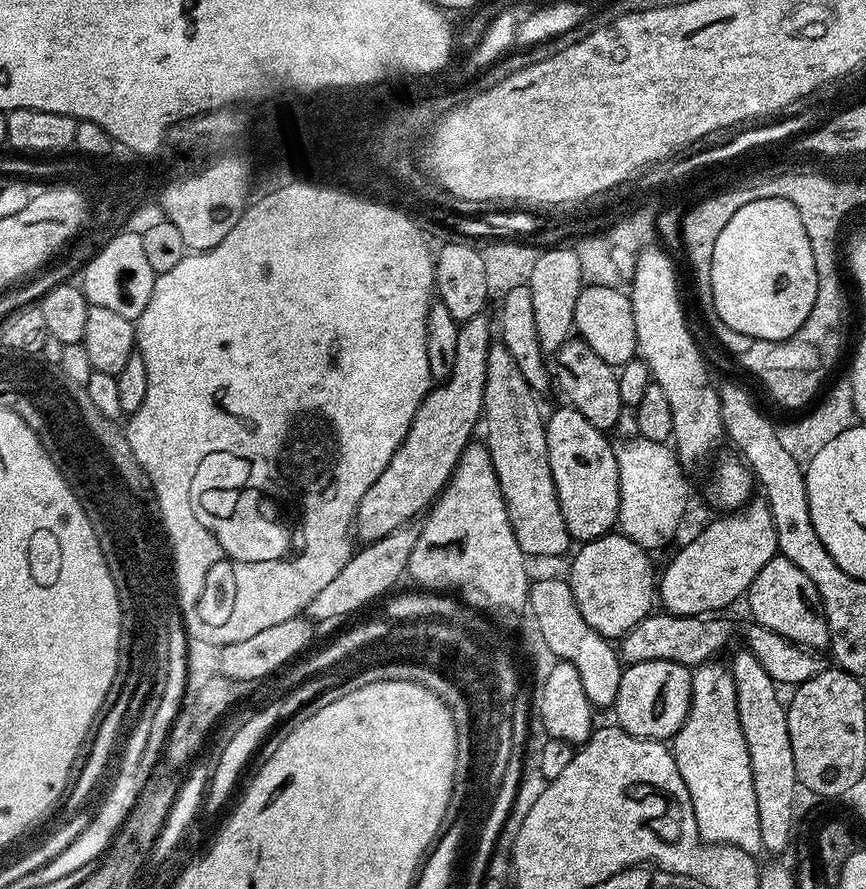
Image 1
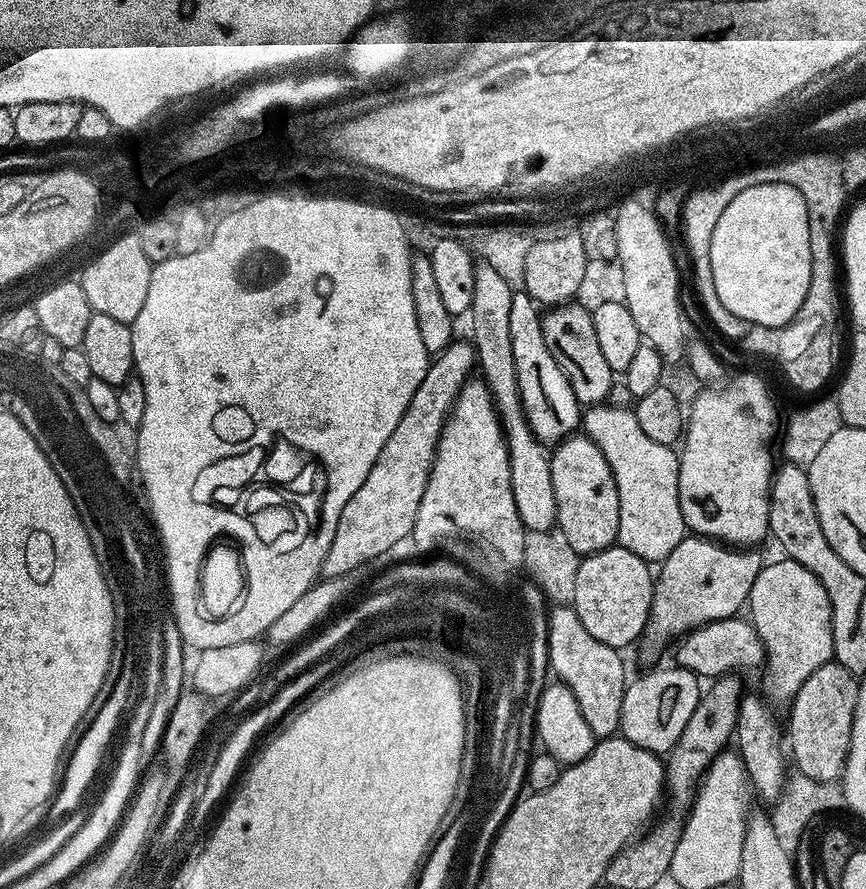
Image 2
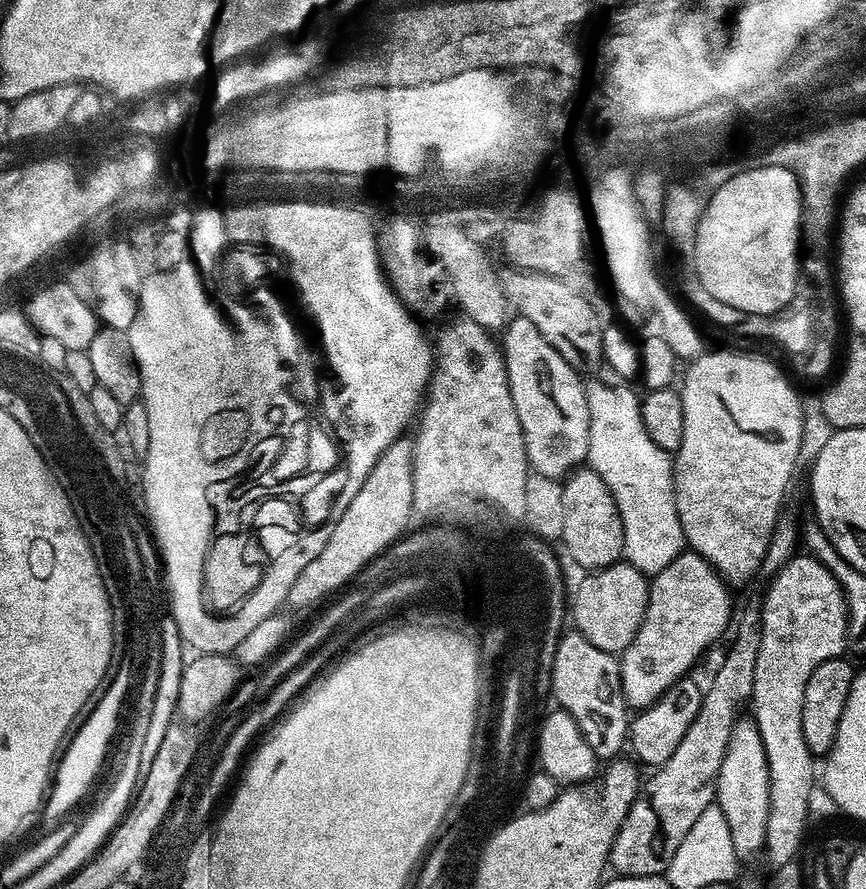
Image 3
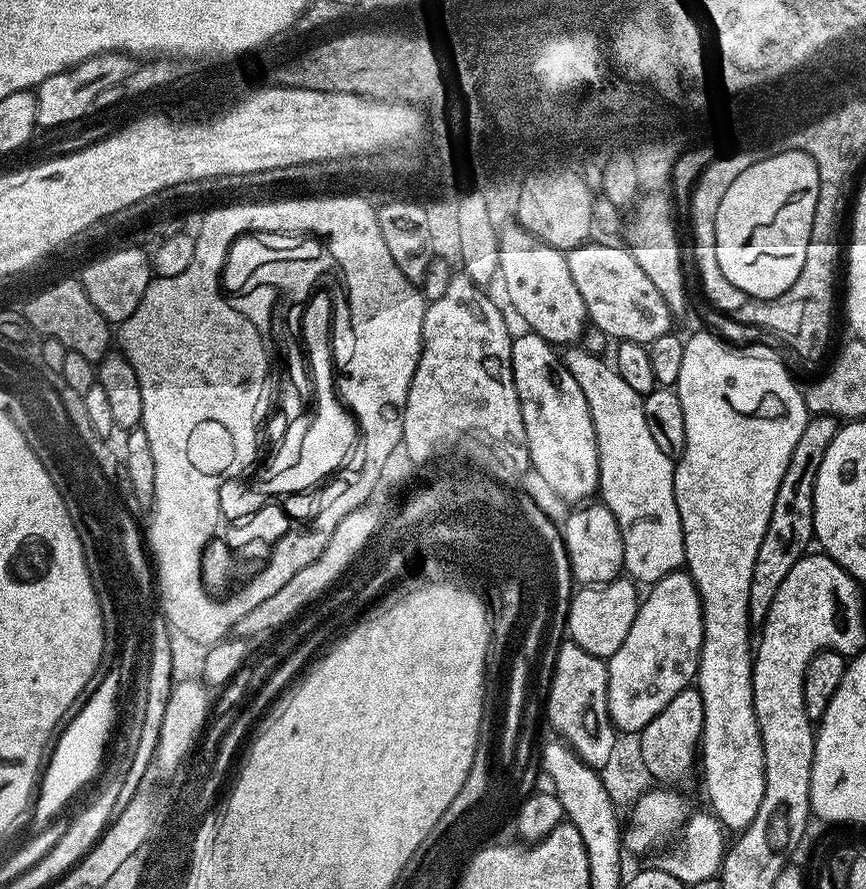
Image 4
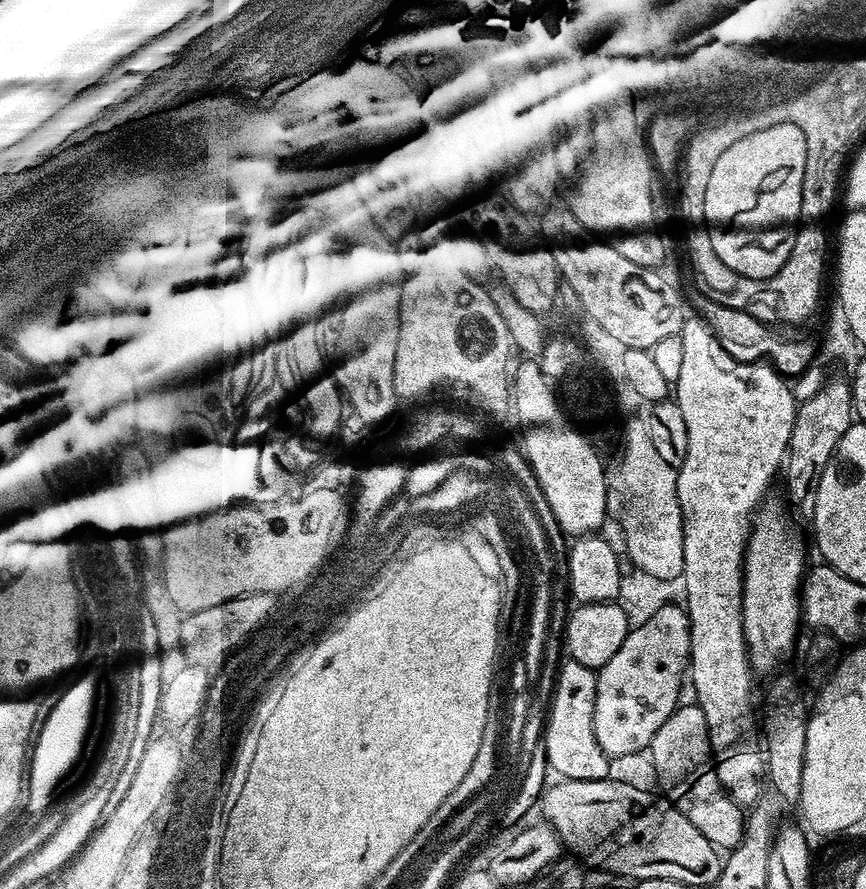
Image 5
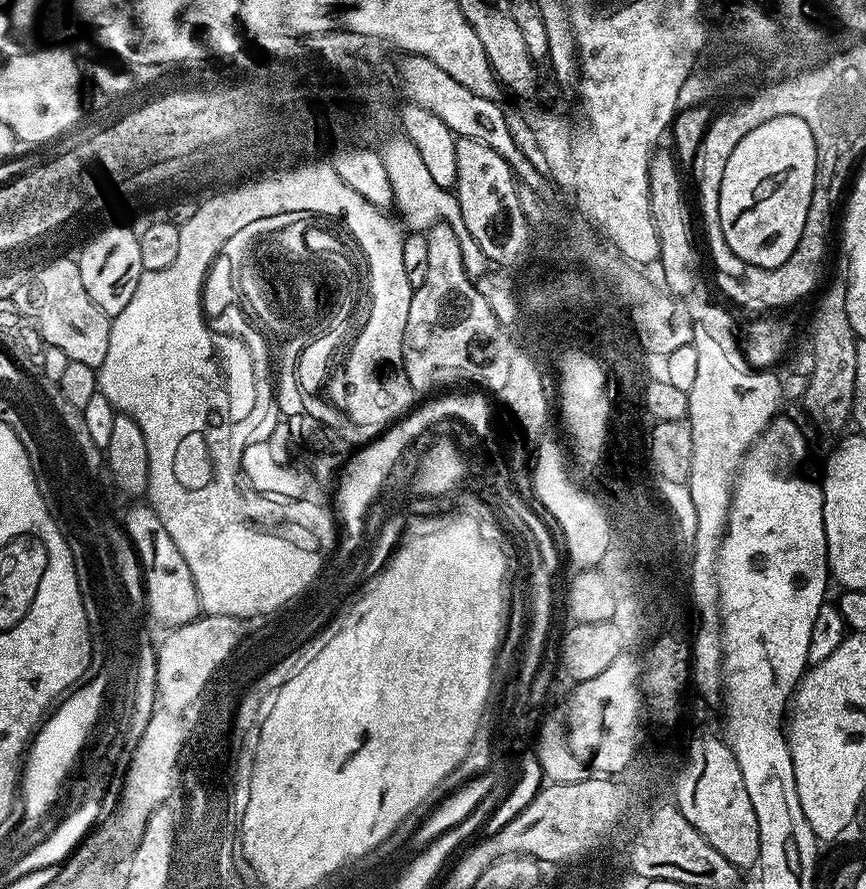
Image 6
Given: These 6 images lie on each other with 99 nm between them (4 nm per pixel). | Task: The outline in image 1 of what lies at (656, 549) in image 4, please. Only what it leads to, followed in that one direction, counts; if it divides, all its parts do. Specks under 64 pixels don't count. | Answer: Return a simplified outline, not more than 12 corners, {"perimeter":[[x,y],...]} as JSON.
{"perimeter":[[669,445],[616,448],[619,531],[654,552],[675,536],[688,484]]}

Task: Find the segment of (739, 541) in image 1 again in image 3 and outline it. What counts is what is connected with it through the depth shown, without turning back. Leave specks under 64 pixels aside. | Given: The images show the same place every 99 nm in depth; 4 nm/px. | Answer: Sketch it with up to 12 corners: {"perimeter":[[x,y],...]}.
{"perimeter":[[691,550],[651,577],[618,660],[650,707],[728,628],[724,577]]}

